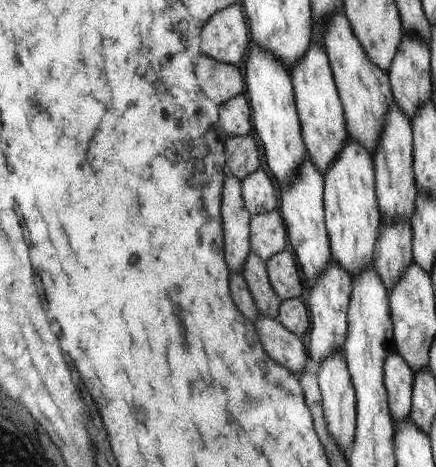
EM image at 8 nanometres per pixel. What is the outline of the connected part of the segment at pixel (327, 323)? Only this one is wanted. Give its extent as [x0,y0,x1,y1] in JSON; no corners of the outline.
[304,257,353,367]

